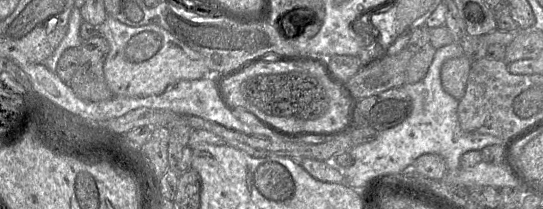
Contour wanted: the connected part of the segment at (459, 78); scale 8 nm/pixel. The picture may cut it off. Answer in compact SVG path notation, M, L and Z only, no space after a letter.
M462 55L446 60L441 67L442 87L445 92L457 100L461 100L465 94L472 64L472 60Z

